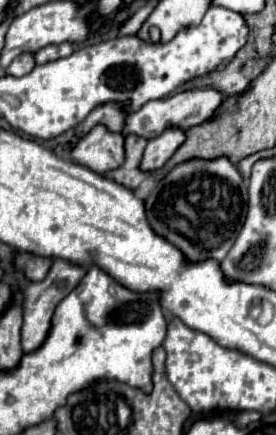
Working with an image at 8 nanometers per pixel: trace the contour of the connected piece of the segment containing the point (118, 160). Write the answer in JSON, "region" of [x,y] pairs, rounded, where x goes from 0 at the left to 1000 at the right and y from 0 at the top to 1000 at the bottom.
{"region":[[[348,287],[268,333],[254,356],[290,379],[377,402],[449,375],[449,315],[399,306],[377,287]]]}

